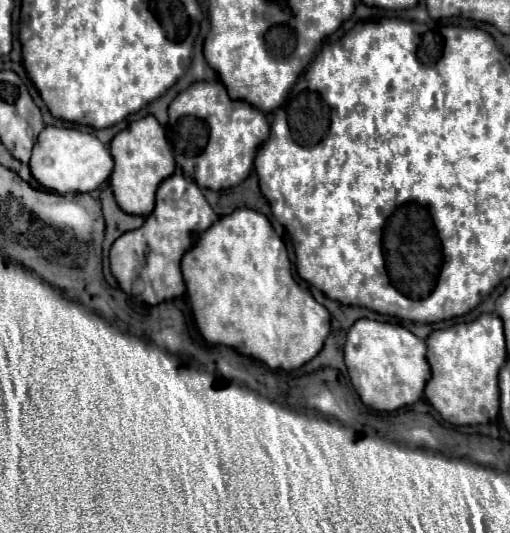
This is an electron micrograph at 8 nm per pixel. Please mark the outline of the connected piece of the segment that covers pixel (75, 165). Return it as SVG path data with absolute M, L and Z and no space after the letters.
M44 127L40 133L40 143L32 151L30 171L34 179L50 191L64 193L90 193L108 181L112 173L112 155L106 145L102 145L94 135L82 133L72 127Z

